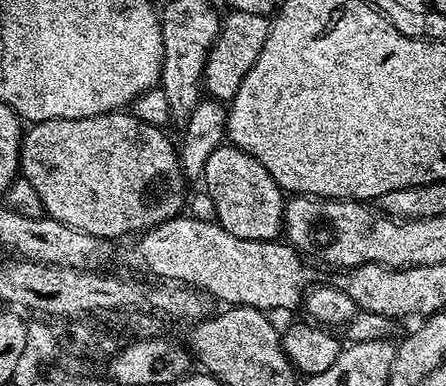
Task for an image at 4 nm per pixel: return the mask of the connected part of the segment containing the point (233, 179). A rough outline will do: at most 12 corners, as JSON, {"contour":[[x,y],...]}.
{"contour":[[223,144],[202,190],[238,240],[275,242],[285,191],[245,150]]}

